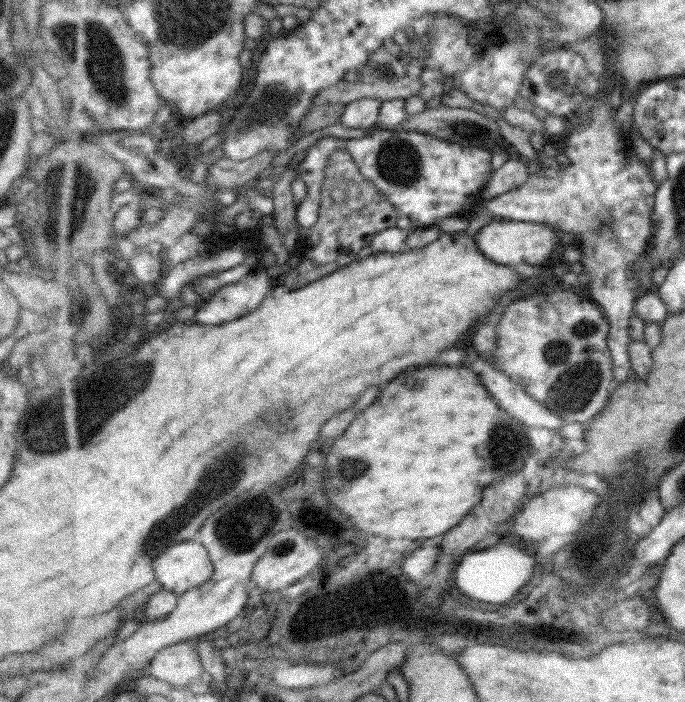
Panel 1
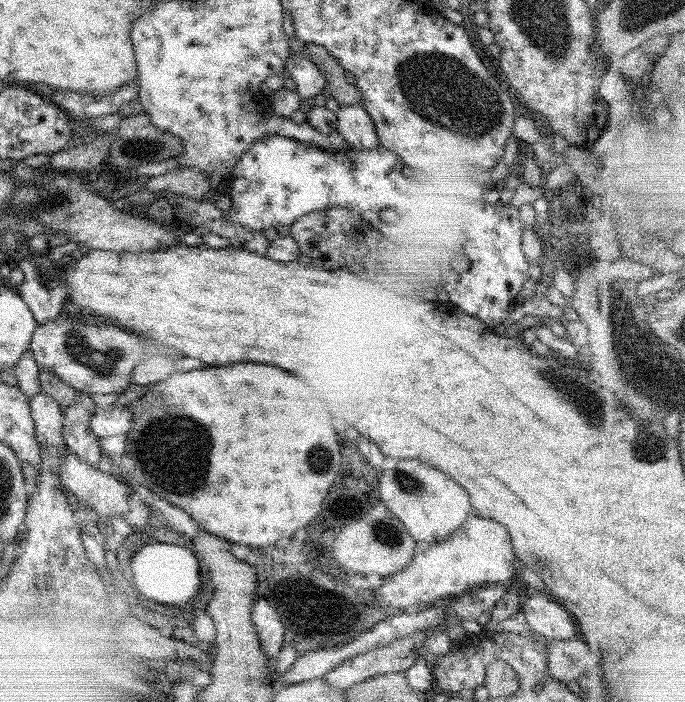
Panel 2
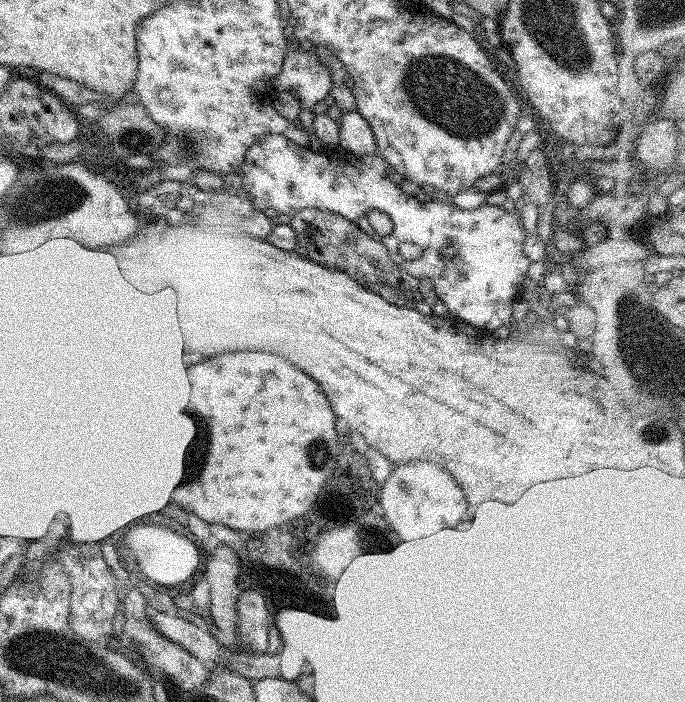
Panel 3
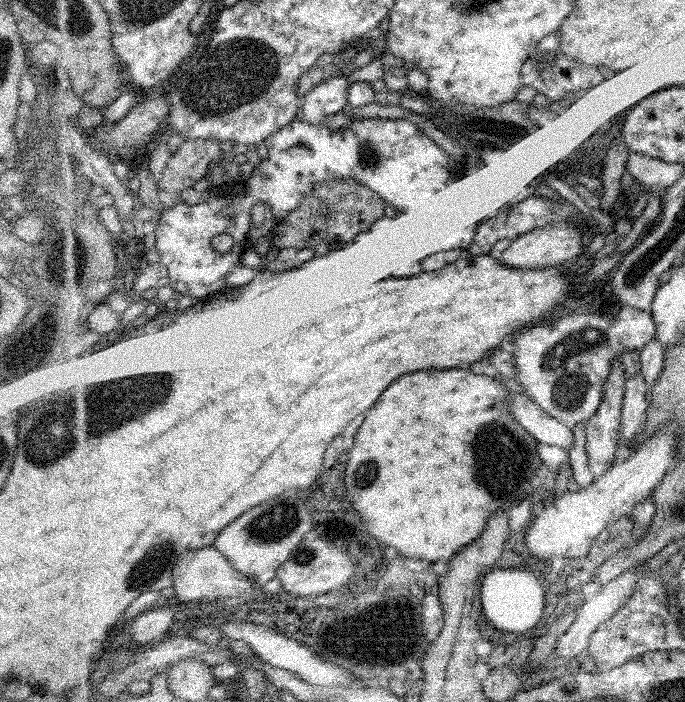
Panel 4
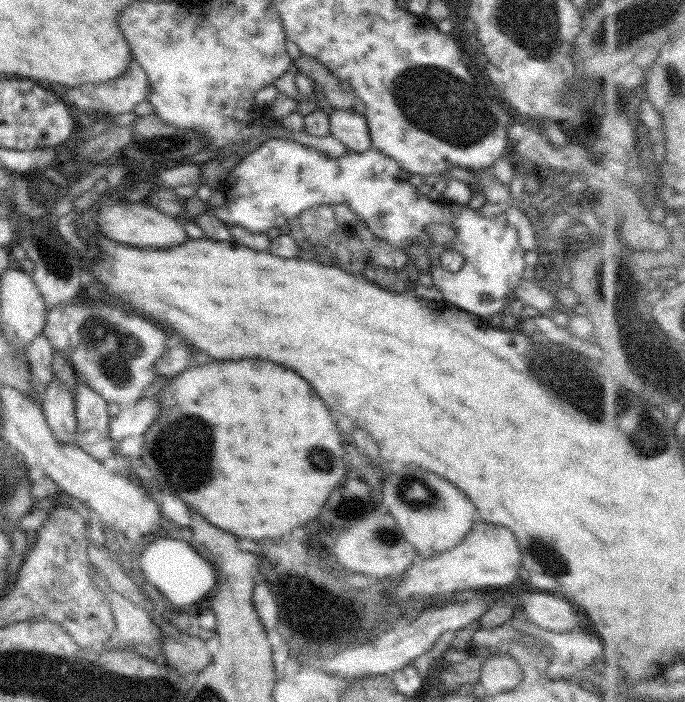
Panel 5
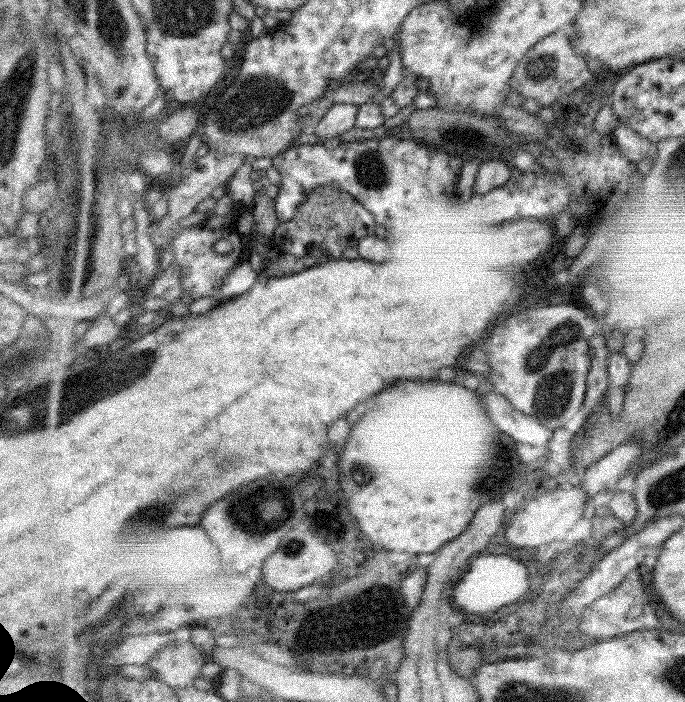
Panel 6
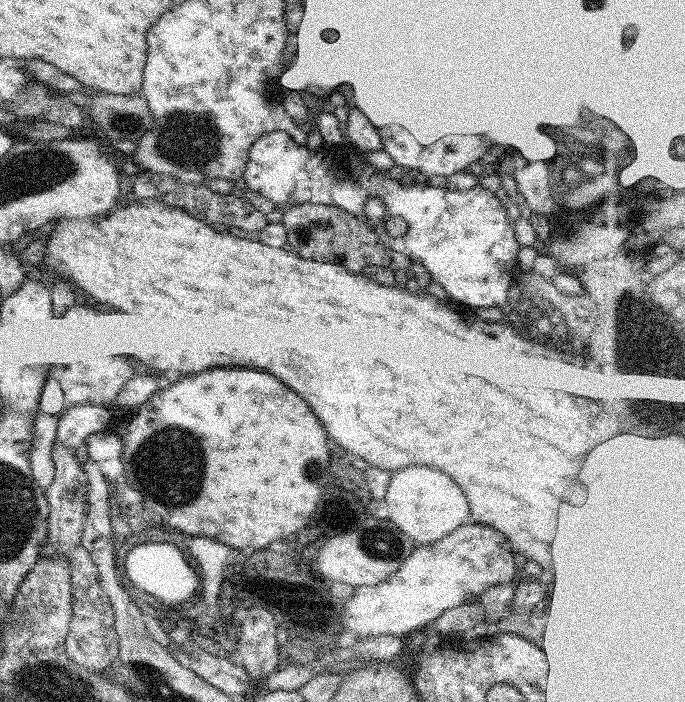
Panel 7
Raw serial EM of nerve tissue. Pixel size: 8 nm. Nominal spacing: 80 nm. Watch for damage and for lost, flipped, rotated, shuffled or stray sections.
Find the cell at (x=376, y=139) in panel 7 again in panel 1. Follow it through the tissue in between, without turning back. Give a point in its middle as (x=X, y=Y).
(x=364, y=114)

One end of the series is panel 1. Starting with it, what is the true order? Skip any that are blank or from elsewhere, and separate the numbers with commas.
1, 6, 4, 5, 2, 3, 7

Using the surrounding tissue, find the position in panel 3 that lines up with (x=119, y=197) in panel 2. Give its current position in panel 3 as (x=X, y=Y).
(x=130, y=191)

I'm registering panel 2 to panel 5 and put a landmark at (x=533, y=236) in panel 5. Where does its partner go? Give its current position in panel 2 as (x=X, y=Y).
(x=536, y=242)

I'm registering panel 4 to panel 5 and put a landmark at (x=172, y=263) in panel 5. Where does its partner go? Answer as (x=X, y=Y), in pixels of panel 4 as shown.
(x=519, y=277)

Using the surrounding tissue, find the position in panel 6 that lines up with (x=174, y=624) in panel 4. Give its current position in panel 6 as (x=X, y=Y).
(x=161, y=609)

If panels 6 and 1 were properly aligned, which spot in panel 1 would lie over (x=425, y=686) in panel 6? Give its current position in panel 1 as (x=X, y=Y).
(x=425, y=661)

